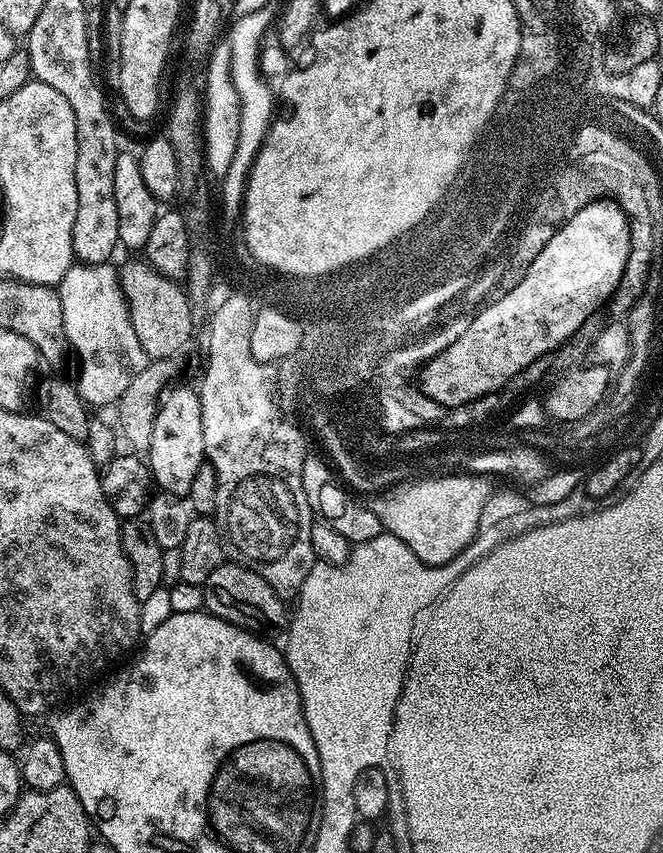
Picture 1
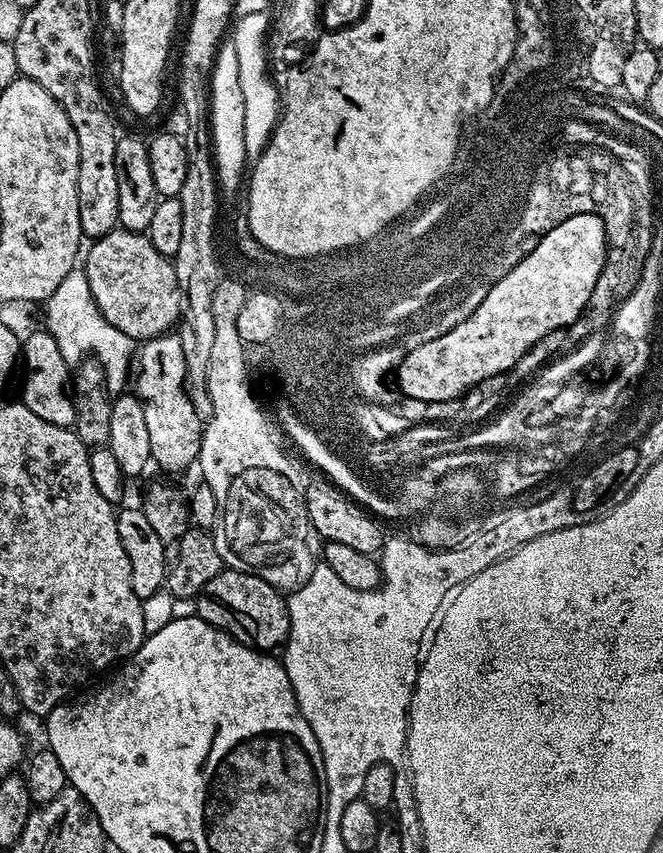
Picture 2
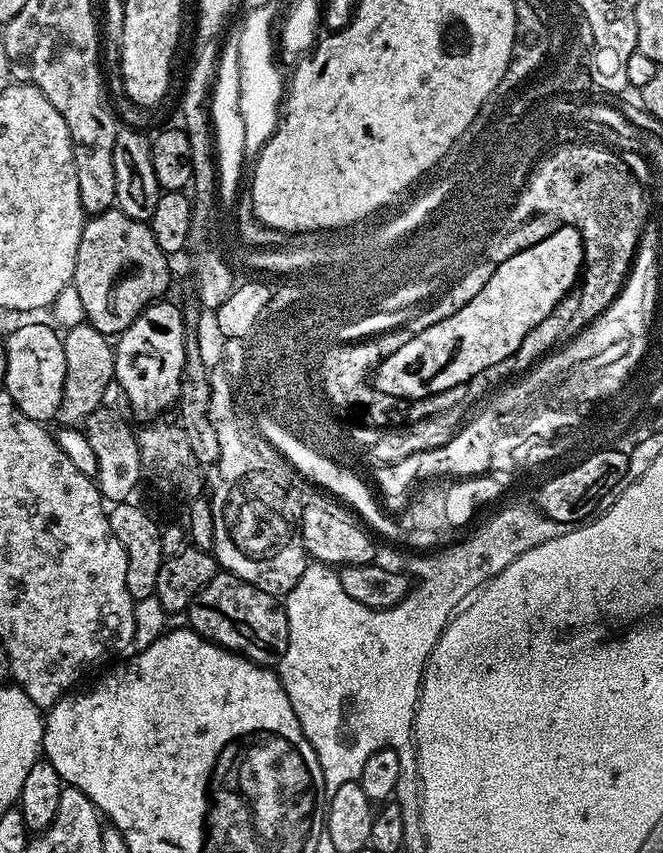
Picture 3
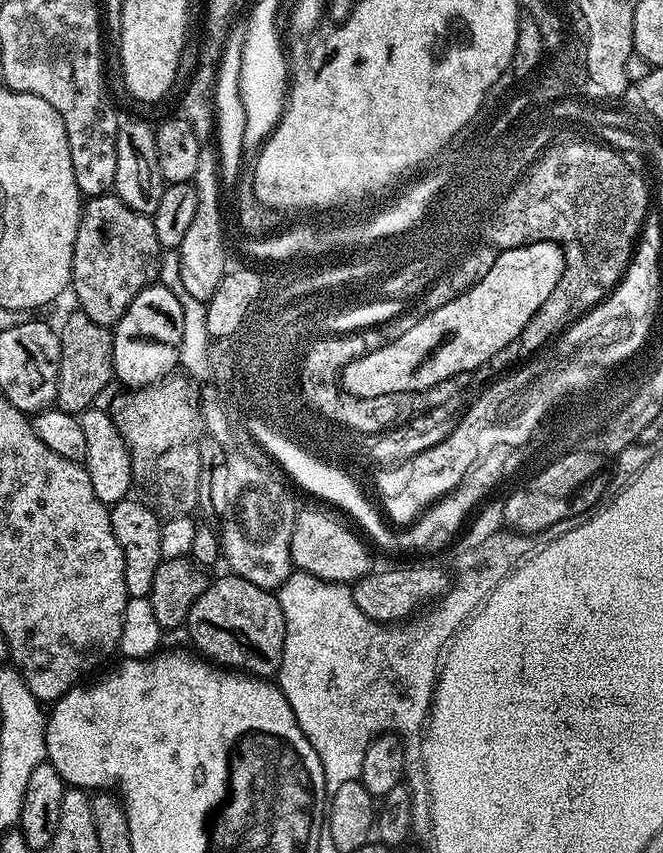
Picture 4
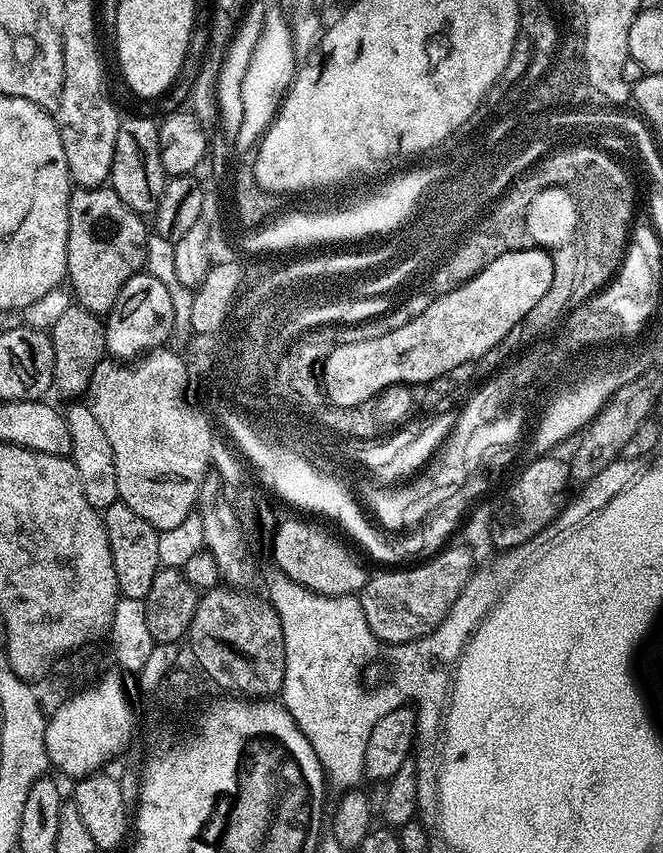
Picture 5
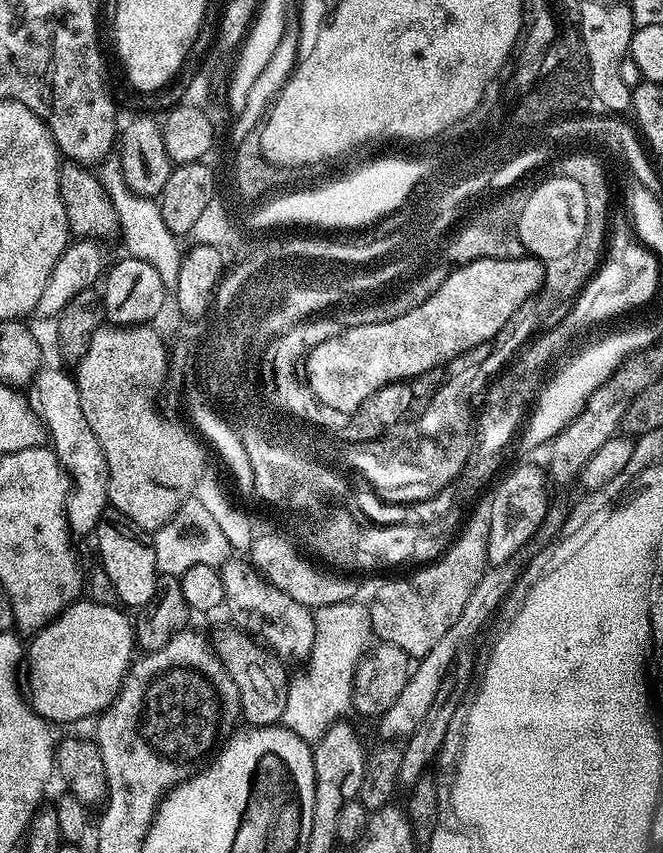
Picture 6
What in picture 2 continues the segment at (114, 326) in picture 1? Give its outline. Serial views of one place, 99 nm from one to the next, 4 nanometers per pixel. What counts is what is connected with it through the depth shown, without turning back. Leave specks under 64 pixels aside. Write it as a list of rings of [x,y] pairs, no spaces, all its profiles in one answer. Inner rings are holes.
[[[73,270],[70,274],[66,274],[66,278],[62,278],[62,282],[58,282],[58,290],[48,297],[44,307],[46,307],[46,330],[58,342],[62,358],[66,359],[69,367],[77,367],[81,361],[93,357],[103,367],[109,393],[121,393],[125,389],[123,388],[124,383],[127,380],[129,383],[130,373],[134,368],[134,341],[104,318],[90,292],[90,282],[86,278],[86,274],[82,270]]]

